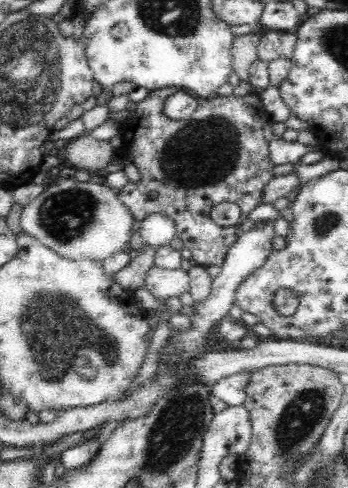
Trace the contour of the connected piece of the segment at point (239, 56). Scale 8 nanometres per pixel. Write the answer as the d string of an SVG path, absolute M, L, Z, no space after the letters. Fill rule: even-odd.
M253 31L250 34L234 36L232 41L232 64L234 73L239 76L241 81L251 85L250 94L259 96L260 93L253 88L248 72L249 66L257 59L257 47L260 42L260 34Z

